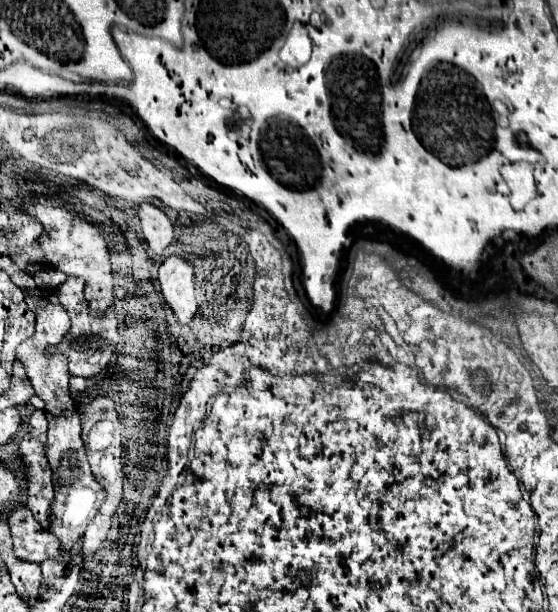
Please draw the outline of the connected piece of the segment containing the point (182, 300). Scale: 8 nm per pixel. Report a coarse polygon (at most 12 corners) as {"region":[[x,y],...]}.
{"region":[[168,256],[158,272],[178,322],[196,316],[194,268]]}

